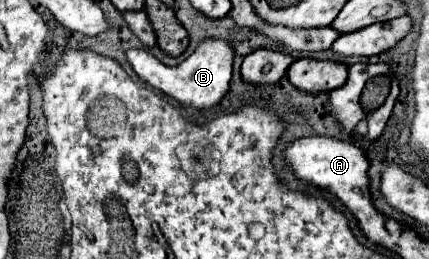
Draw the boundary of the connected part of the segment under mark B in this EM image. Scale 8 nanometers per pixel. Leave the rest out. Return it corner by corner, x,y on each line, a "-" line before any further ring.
204,40
192,56
188,56
182,64
178,66
166,66
160,60
156,60
152,54
148,54
146,50
126,50
124,52
130,66
134,68
134,72
138,74
140,80
144,80
146,84
150,84
156,90
162,90
164,94
176,98
182,106
190,106
190,108
198,108
198,110
206,110
216,106
228,92
230,88
230,78
232,78
232,52
230,52
230,44
222,42
222,40

